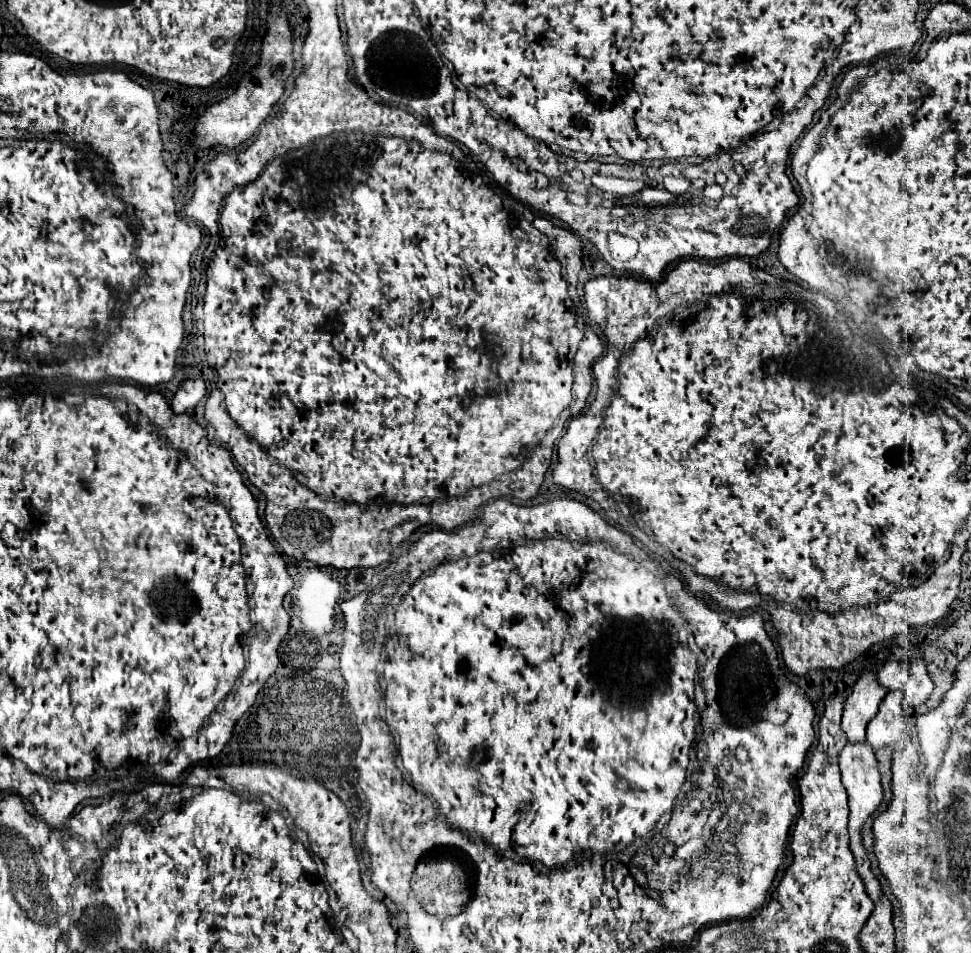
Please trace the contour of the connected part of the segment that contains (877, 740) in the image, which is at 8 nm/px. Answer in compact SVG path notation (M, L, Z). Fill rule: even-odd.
M888 691L880 705L880 713L868 723L866 741L880 749L886 743L896 743L898 739L906 737L906 717L904 717L904 693L902 691Z

